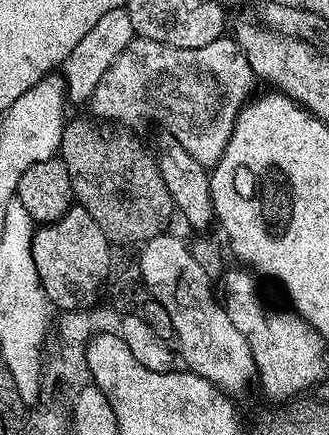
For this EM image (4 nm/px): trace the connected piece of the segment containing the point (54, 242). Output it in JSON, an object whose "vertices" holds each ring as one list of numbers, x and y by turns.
{"vertices":[[80,206,69,208,67,214,63,214,63,218,50,224,42,224,34,231,33,257,39,274,39,282,41,289,45,291,45,297,49,299,54,309,62,313,80,312,92,305,89,303,96,298,105,275,107,275,106,280,110,275,109,248,111,249,111,242,105,237,103,230,99,230,99,222,95,222,95,218,91,218,91,214,87,214,87,210]]}

